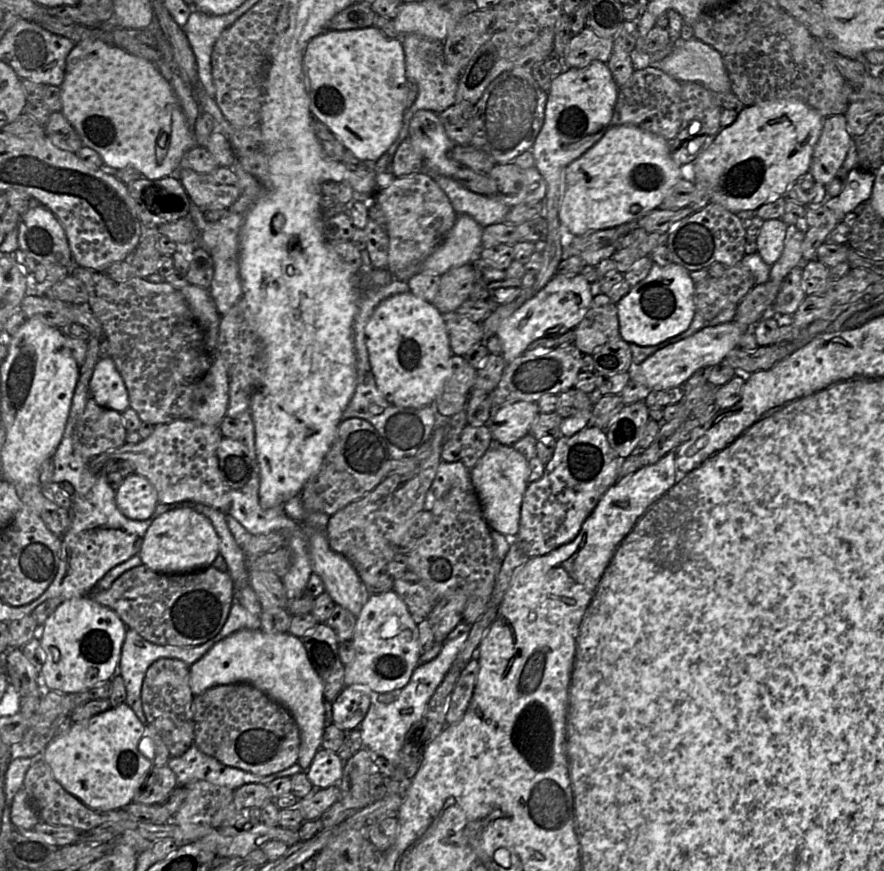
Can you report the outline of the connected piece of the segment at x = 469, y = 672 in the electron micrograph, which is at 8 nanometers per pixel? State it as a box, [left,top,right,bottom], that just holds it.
[447,658,479,725]

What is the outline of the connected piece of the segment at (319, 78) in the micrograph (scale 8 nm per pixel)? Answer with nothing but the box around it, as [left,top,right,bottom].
[304,27,408,161]

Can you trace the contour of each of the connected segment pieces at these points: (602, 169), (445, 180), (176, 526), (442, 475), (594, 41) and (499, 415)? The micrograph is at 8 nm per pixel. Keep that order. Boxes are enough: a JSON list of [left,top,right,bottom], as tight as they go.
[[559,125,683,236],[427,171,510,228],[138,509,219,574],[424,460,474,511],[562,27,613,69],[487,401,539,445]]

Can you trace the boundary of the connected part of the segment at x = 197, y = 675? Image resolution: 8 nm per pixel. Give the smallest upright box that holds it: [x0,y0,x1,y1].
[189,630,324,770]

